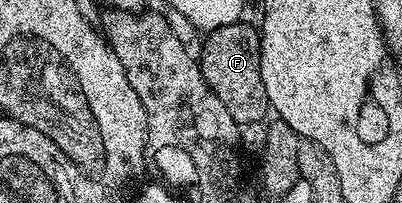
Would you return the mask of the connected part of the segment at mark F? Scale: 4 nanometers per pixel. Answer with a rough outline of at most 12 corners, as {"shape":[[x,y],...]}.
{"shape":[[239,22],[209,33],[204,82],[240,126],[271,111],[262,37]]}

